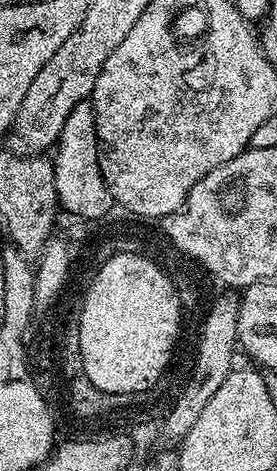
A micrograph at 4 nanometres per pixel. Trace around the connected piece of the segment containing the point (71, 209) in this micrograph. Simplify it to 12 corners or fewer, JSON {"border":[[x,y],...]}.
{"border":[[91,99],[54,148],[59,207],[84,222],[111,213]]}

